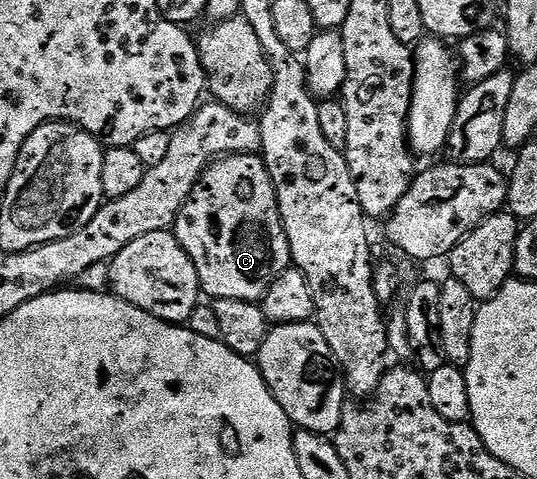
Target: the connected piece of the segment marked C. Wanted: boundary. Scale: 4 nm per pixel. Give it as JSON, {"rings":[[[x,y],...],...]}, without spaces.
{"rings":[[[257,153],[227,155],[210,163],[171,230],[191,257],[202,292],[210,300],[258,302],[275,277],[291,266],[275,185]]]}

